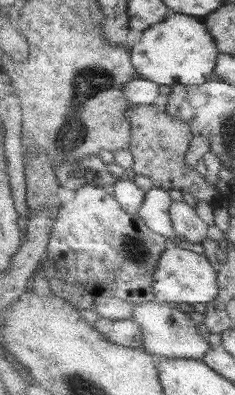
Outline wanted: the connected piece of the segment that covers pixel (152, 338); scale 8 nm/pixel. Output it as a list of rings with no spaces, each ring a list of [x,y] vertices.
[[[160,300],[136,304],[132,311],[132,320],[139,324],[143,332],[144,344],[150,350],[150,354],[166,356],[166,358],[190,358],[203,359],[206,353],[212,349],[208,345],[206,335],[198,333],[199,324],[194,322],[180,311],[174,303],[164,303]]]

